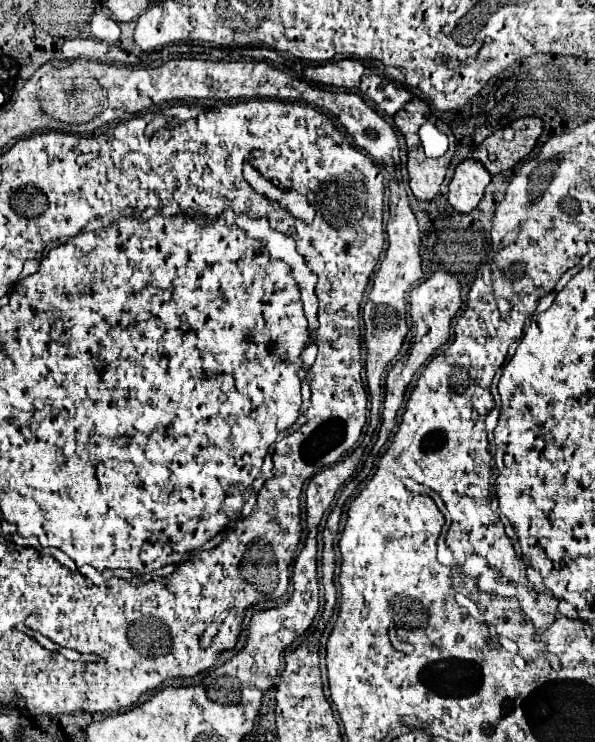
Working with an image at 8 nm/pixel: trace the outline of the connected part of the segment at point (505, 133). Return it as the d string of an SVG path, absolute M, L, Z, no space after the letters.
M535 116L521 118L485 138L475 148L473 158L479 160L491 174L509 170L519 160L527 158L533 152L541 132L543 132L541 118Z

